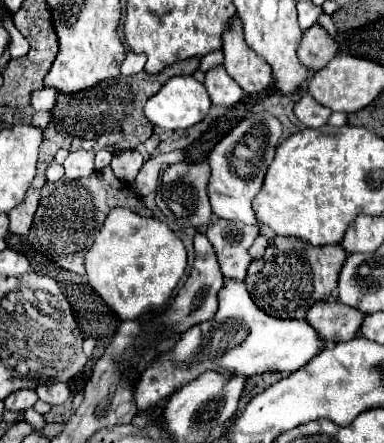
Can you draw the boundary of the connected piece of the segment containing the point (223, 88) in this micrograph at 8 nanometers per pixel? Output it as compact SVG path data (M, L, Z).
M215 67L215 69L207 71L205 87L207 87L207 93L209 93L213 105L231 107L243 97L243 89L235 83L235 79L231 79L225 73L223 67Z

